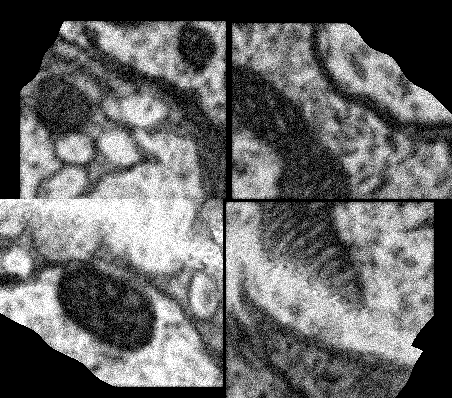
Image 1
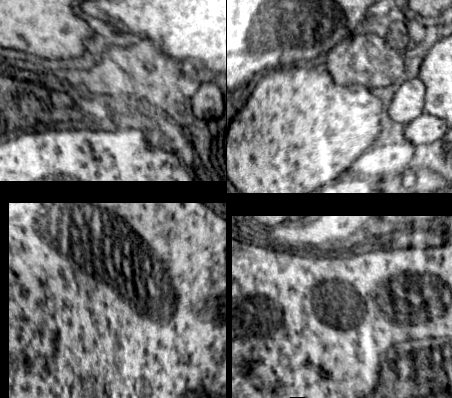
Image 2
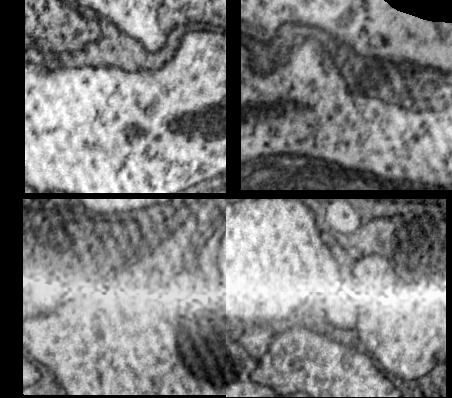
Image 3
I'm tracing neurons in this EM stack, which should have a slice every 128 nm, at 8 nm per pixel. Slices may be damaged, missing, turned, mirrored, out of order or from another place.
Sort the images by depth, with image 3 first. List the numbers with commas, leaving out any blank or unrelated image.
3, 1, 2

